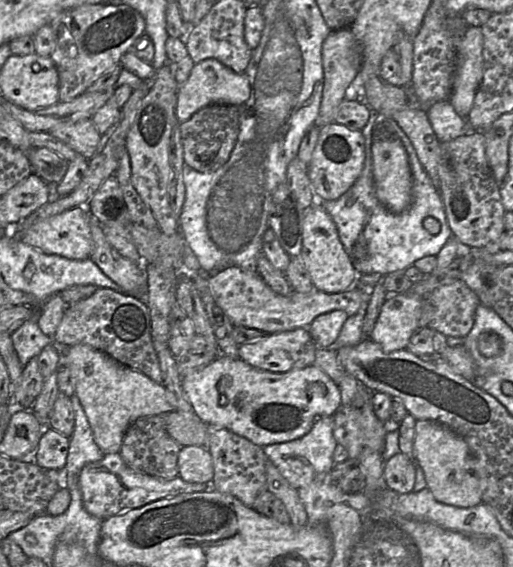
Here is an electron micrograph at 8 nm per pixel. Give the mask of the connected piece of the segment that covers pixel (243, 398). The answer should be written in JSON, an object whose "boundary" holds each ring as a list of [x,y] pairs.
{"boundary":[[[220,354],[201,370],[184,377],[181,385],[193,412],[204,423],[226,428],[261,447],[304,436],[318,418],[333,416],[341,406],[338,385],[313,364],[275,373]]]}

